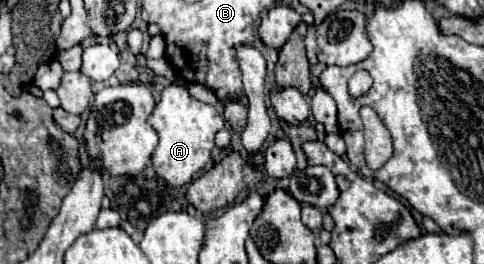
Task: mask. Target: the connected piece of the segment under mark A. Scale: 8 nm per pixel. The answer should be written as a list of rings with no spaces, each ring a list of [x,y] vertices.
[[[171,83],[163,89],[161,99],[157,101],[149,125],[159,135],[159,145],[153,151],[153,169],[159,177],[163,177],[169,185],[187,185],[195,173],[199,173],[205,163],[211,159],[211,149],[215,147],[215,133],[225,127],[221,113],[217,107],[201,103],[193,99],[185,85]]]

